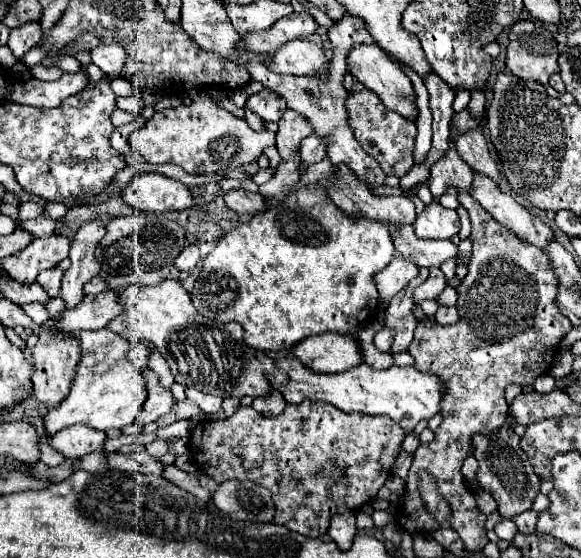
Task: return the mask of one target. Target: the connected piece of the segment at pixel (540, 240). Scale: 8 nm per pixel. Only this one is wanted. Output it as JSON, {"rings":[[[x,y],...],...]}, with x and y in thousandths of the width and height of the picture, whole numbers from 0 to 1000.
{"rings":[[[816,306],[816,324],[809,332],[809,349],[867,407],[888,414],[888,421],[926,446],[940,443],[940,432],[950,432],[950,410],[912,382],[898,364],[881,349],[864,346],[847,321]]]}

